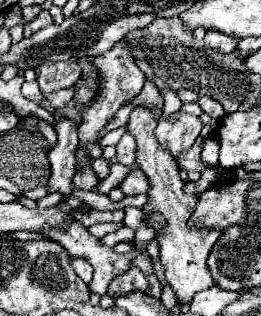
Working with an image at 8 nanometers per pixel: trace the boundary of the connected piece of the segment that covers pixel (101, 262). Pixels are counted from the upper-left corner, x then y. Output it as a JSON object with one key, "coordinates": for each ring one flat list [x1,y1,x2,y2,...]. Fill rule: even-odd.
{"coordinates":[[72,224,68,228,54,228,44,232,50,240,62,244,72,256,82,256,94,266,94,278,90,282,90,292,104,296,108,292,108,284,118,274,126,272,132,266,132,258,136,252,130,254,116,254,112,248,104,246,94,238,88,228,82,224]]}

